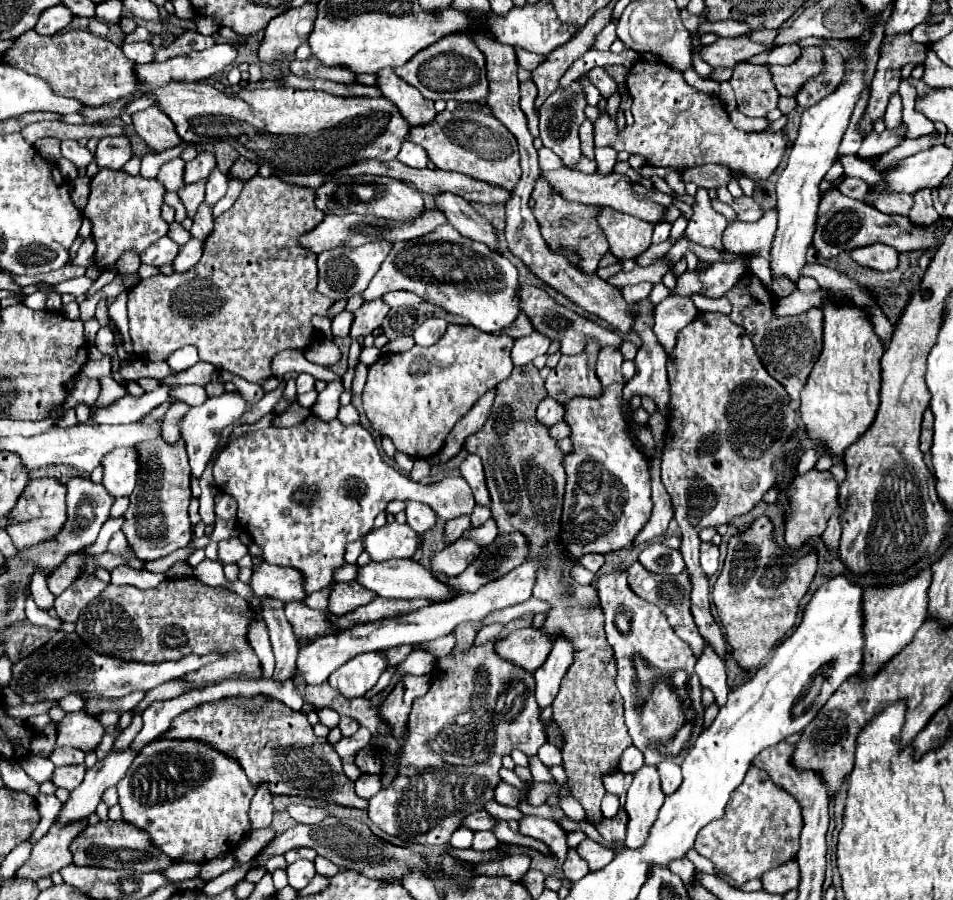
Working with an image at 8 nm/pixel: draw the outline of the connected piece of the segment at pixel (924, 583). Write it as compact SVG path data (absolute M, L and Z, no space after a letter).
M925 568L913 580L907 580L899 586L885 588L867 588L863 592L863 668L859 672L861 678L875 676L883 664L887 664L895 654L899 654L915 636L919 626L927 618L927 586L931 584L931 570Z

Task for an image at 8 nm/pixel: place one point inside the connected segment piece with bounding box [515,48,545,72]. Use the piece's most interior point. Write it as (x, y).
(526, 60)

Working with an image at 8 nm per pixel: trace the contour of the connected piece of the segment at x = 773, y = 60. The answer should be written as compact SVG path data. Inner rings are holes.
M798 43L784 44L777 46L769 54L763 53L749 59L751 64L755 65L789 65L792 64L799 56L801 56L802 49Z

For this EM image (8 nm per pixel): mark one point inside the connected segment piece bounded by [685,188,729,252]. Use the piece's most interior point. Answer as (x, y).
(705, 228)

